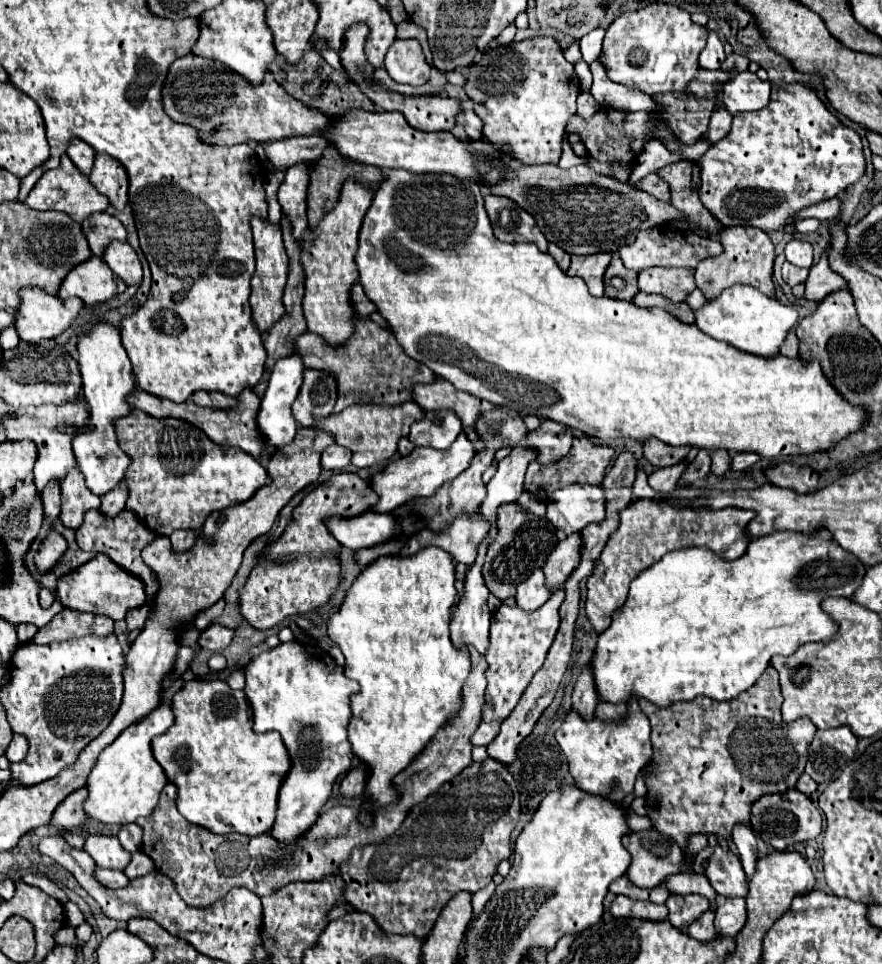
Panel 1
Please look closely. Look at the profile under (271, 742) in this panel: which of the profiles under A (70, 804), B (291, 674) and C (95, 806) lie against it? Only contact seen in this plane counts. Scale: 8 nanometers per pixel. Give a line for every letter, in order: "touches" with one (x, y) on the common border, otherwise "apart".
A: apart
B: touches (283, 744)
C: touches (160, 734)

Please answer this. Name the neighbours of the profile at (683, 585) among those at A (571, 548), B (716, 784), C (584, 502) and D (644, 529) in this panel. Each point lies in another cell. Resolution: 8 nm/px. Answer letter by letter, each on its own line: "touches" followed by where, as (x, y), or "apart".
A: apart
B: touches (703, 696)
C: apart
D: touches (665, 554)

